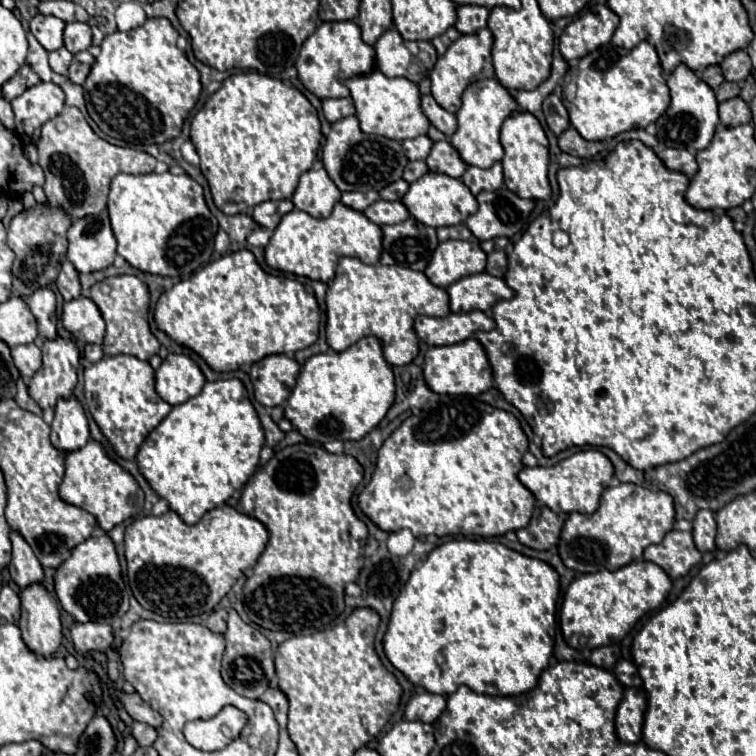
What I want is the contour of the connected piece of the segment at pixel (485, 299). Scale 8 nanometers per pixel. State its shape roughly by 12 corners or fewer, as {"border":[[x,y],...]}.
{"border":[[487,272],[449,288],[451,312],[491,310],[513,298],[505,280]]}

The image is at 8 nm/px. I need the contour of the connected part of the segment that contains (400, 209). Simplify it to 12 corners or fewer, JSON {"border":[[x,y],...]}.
{"border":[[379,200],[365,216],[379,224],[397,224],[411,214],[403,202]]}

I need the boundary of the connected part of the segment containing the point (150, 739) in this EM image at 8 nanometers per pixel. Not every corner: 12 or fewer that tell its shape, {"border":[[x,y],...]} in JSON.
{"border":[[133,722],[131,734],[141,746],[155,742],[157,730],[143,722]]}

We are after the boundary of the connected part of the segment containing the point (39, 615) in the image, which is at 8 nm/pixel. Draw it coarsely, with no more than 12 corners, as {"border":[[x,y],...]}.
{"border":[[43,584],[21,594],[25,644],[51,656],[61,644],[61,614]]}

